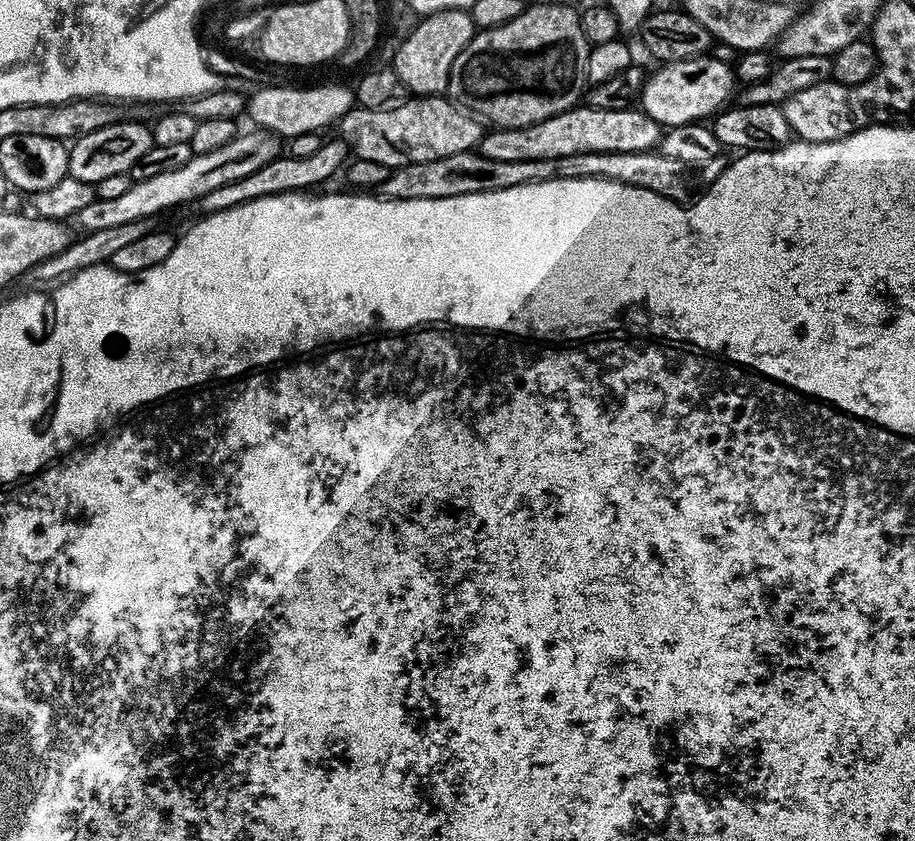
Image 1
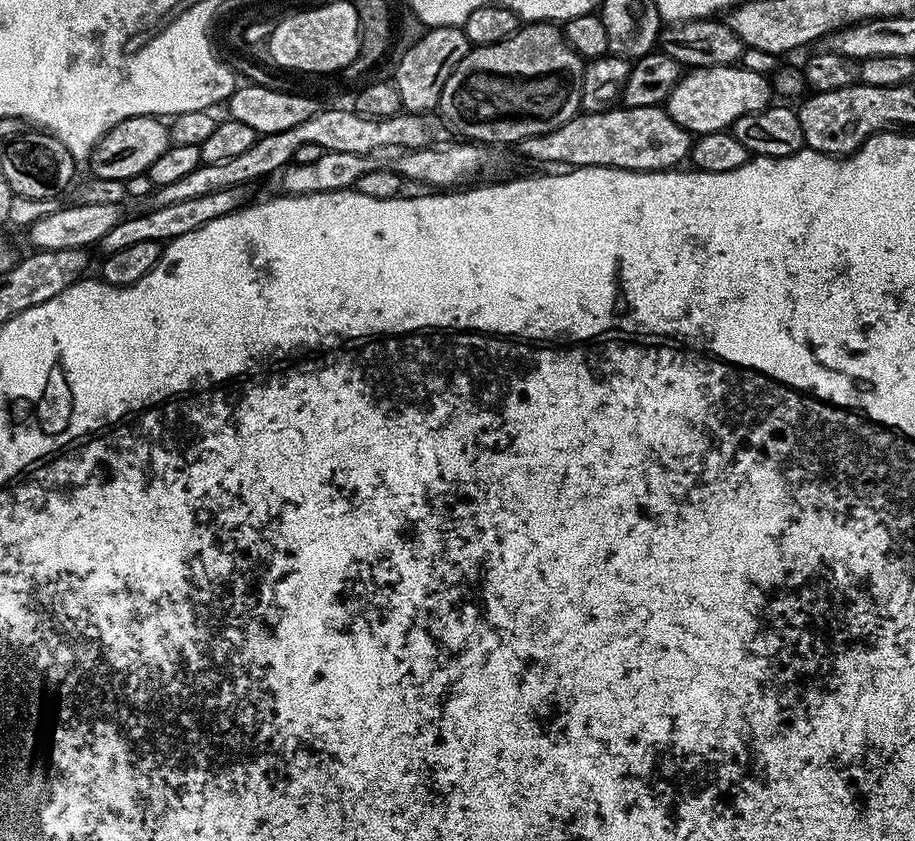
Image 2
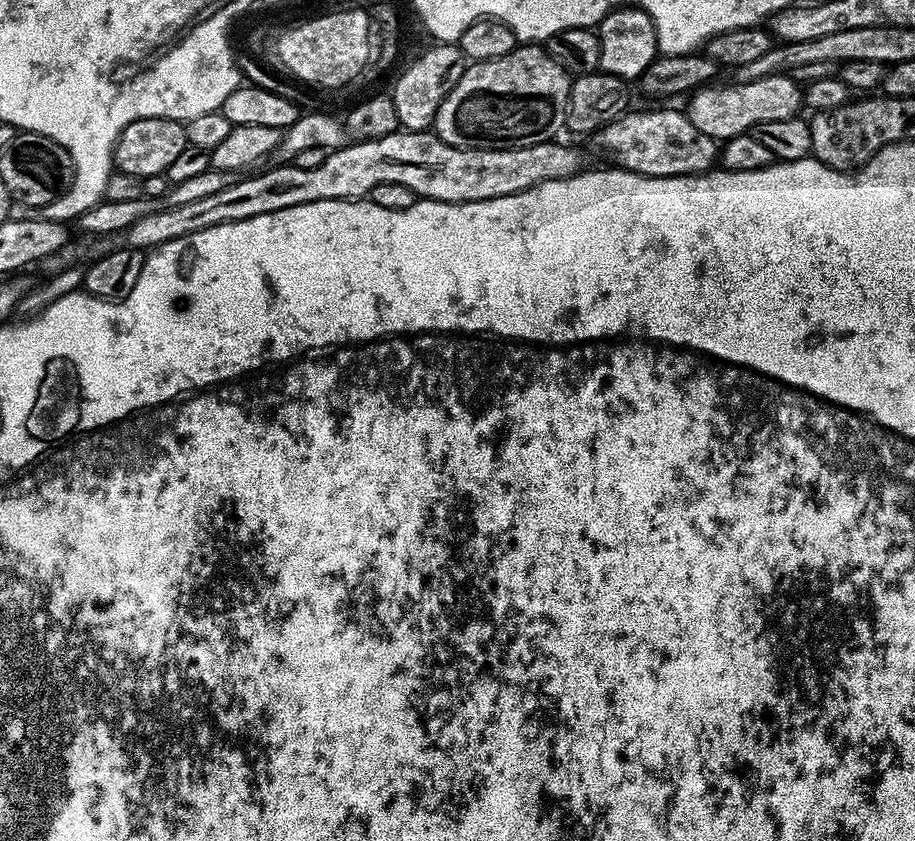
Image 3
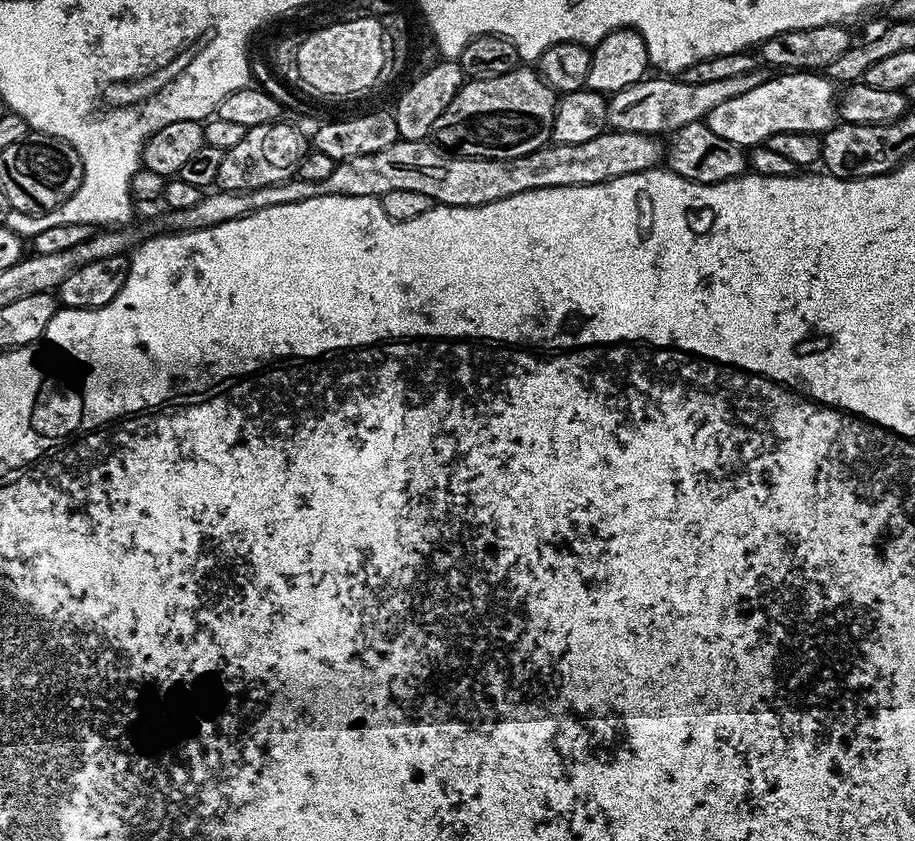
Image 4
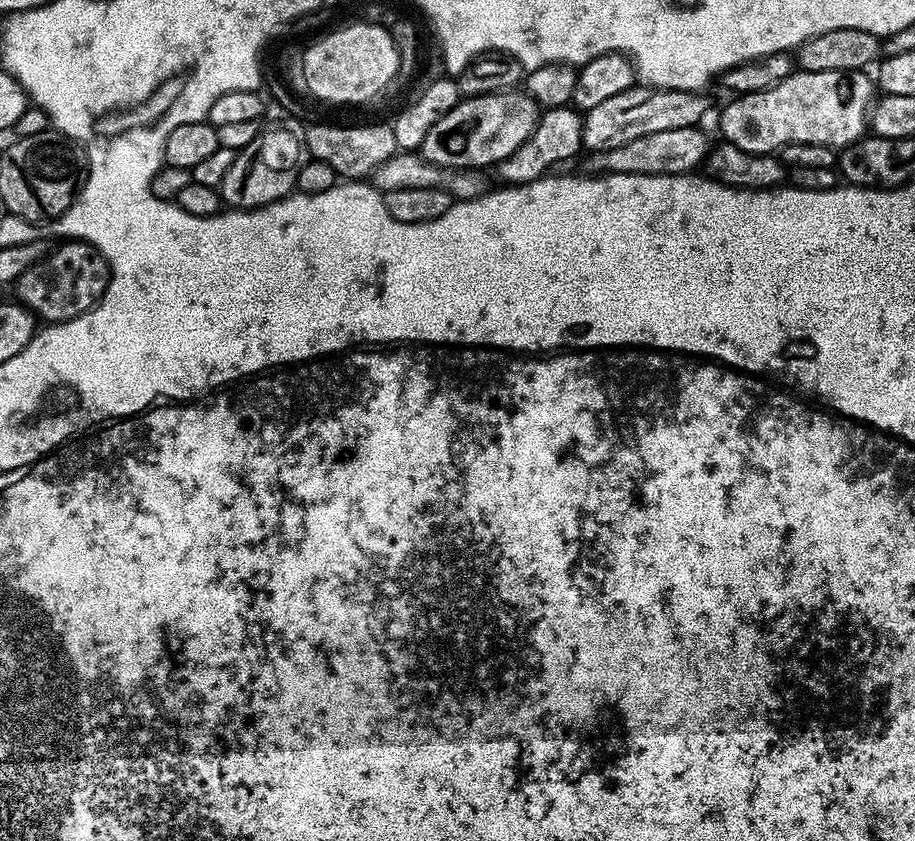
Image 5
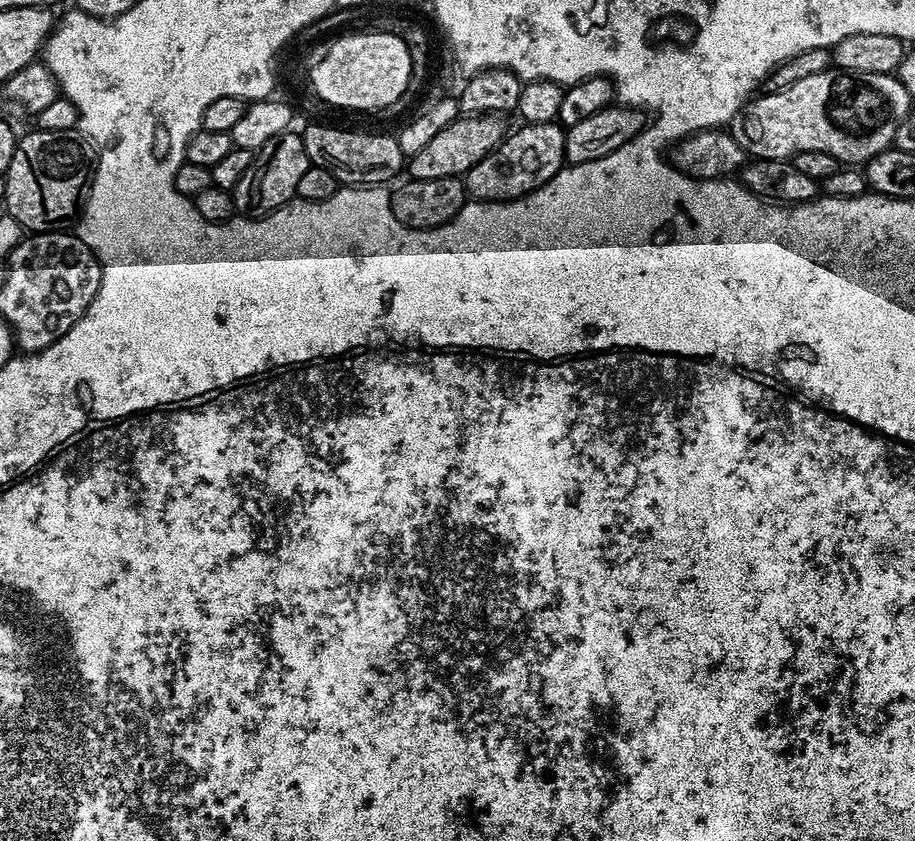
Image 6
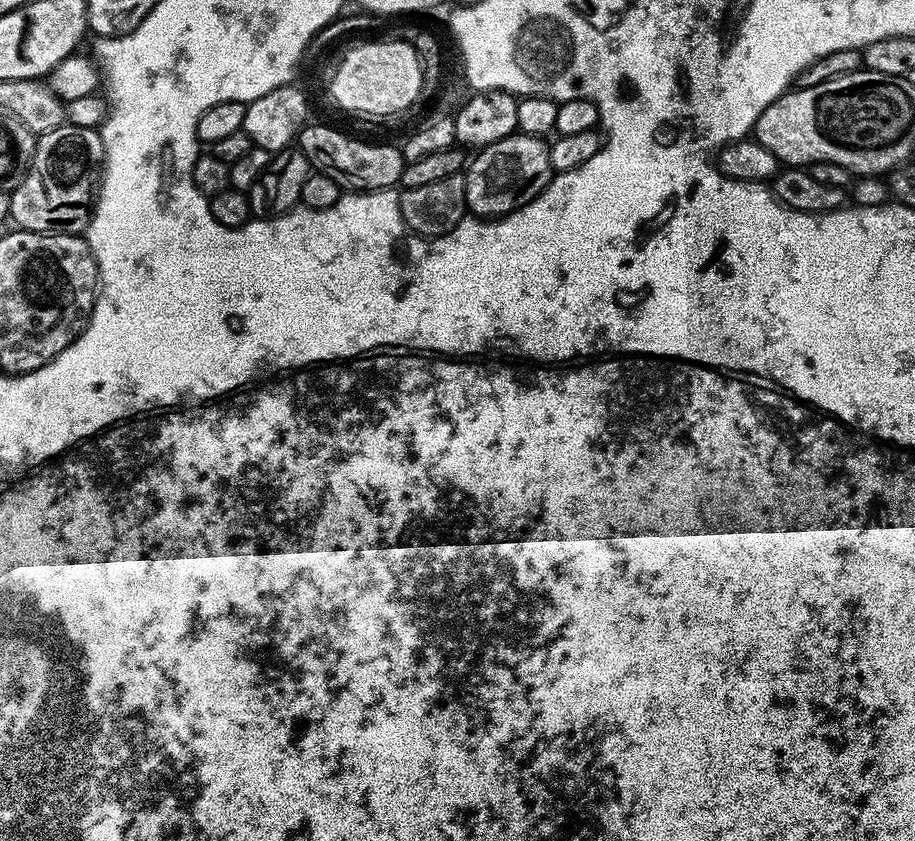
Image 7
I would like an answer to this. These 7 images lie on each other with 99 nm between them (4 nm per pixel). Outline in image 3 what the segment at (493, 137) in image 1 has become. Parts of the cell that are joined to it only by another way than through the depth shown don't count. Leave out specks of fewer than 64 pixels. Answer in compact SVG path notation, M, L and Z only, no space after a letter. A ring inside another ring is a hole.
M652 108L649 112L635 112L629 110L624 113L618 120L612 120L604 128L599 128L594 134L596 144L608 156L613 156L615 163L623 168L625 172L637 172L639 176L653 176L654 178L670 178L671 176L703 176L705 172L713 171L717 167L718 157L721 145L714 138L710 138L710 134L702 134L702 130L698 130L698 126L694 126L694 122L690 122L687 111L676 108Z

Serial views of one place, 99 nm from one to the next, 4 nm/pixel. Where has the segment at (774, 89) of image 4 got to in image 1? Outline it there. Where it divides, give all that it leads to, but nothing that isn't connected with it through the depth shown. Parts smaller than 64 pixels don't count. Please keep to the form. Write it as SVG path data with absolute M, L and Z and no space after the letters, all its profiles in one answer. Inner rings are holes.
M712 54L685 60L669 60L657 68L660 69L653 76L651 73L645 79L638 104L644 113L654 118L654 122L658 122L665 129L704 122L715 117L717 112L729 107L731 100L728 99L731 96L733 99L738 92L733 65L719 61Z

